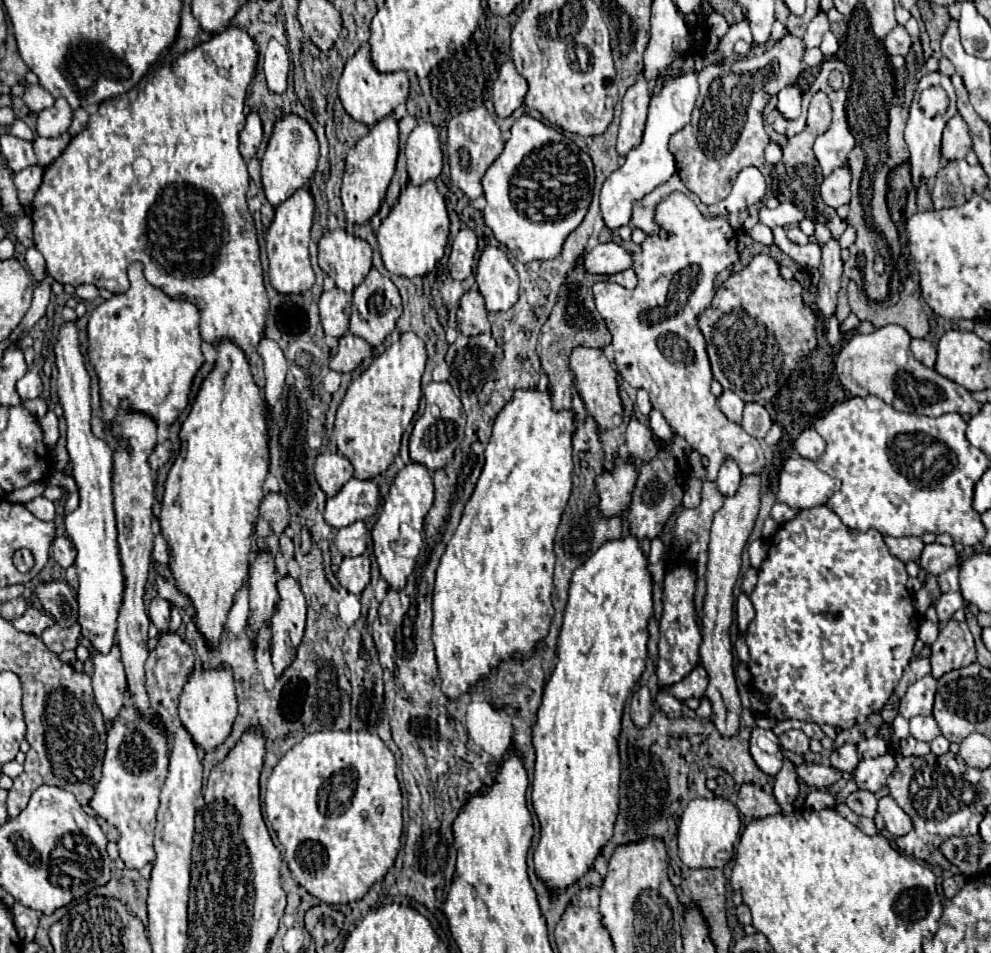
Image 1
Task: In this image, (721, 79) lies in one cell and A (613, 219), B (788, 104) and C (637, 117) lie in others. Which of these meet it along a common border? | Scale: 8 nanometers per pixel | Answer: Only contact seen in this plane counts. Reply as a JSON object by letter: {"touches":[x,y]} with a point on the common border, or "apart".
{"A":{"touches":[685,126]},"B":{"touches":[787,86]},"C":"apart"}

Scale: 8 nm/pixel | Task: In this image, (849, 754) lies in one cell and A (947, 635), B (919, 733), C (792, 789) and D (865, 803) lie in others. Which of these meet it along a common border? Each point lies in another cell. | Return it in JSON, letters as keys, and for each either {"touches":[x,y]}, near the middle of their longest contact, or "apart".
{"A":"apart","B":"apart","C":"apart","D":"apart"}

